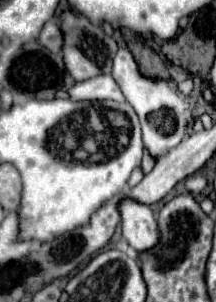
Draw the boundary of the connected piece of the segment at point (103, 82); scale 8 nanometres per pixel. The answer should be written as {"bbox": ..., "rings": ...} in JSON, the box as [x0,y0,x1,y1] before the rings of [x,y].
{"bbox":[69,75,125,101],"rings":[[[99,75],[93,79],[81,81],[69,89],[69,95],[73,101],[103,101],[103,99],[125,101],[121,97],[119,85],[113,81],[111,75]]]}

